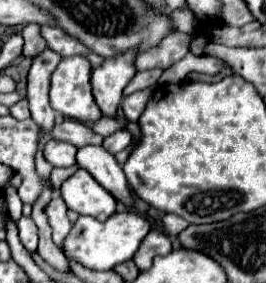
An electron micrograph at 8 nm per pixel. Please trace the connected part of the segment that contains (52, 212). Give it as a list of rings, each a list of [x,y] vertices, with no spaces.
[[[53,193],[51,205],[47,205],[47,221],[49,221],[51,229],[53,229],[53,241],[55,241],[55,245],[61,247],[63,239],[71,231],[71,223],[67,219],[67,207],[65,207],[63,199],[57,193]]]

